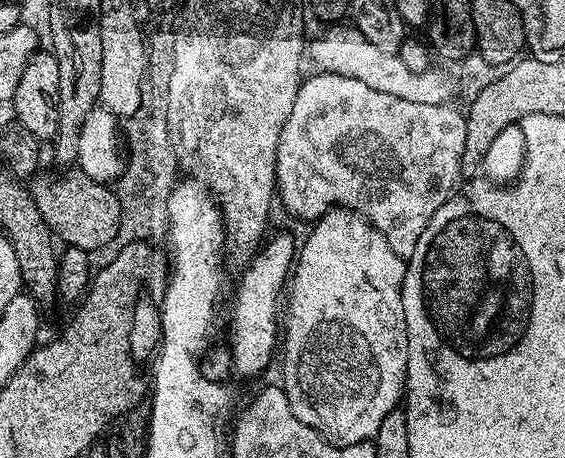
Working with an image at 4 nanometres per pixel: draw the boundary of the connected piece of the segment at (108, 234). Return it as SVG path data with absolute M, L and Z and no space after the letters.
M80 170L63 172L66 172L63 176L35 175L29 185L36 210L40 210L51 233L59 241L66 240L62 242L69 247L83 248L88 254L94 254L97 248L102 248L105 244L113 245L118 238L122 213L117 191L101 180L88 178Z

